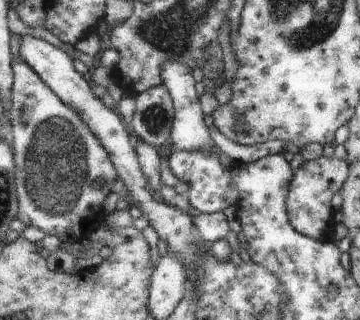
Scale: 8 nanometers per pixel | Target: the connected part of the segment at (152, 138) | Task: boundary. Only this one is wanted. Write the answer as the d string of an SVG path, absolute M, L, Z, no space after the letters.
M161 84L136 95L135 101L132 130L159 150L172 135L176 119L173 97Z

